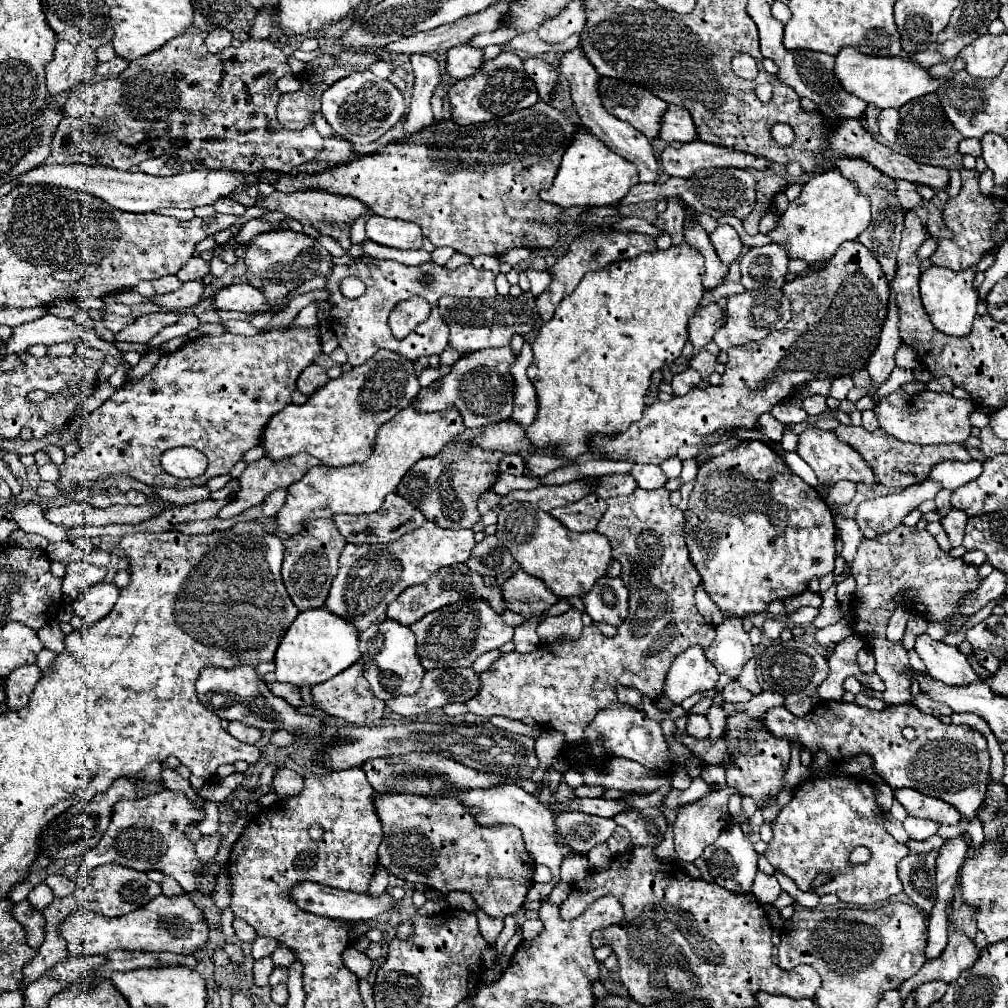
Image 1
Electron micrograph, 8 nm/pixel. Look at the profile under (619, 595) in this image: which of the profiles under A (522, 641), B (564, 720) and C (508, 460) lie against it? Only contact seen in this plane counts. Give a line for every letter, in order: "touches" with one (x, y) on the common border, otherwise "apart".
A: apart
B: touches (629, 600)
C: apart

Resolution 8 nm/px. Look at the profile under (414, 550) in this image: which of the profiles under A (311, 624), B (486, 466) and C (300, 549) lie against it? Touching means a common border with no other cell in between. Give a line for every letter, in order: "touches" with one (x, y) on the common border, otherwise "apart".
A: touches (342, 618)
B: touches (448, 528)
C: touches (335, 574)

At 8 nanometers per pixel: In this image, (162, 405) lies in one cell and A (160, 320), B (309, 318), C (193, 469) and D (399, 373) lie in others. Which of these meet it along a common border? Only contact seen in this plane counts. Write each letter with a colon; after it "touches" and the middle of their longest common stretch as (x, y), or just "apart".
A: apart
B: touches (303, 327)
C: touches (173, 474)
D: touches (270, 419)

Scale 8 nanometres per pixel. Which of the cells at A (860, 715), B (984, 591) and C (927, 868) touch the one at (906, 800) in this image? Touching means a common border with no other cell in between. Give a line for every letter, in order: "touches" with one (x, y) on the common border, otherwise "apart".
A: touches (934, 798)
B: apart
C: apart

